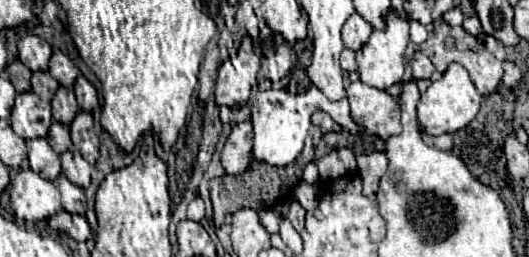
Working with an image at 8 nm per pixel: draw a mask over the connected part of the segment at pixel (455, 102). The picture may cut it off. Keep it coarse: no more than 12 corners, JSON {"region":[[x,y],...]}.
{"region":[[451,63],[417,105],[431,137],[467,127],[481,93]]}

